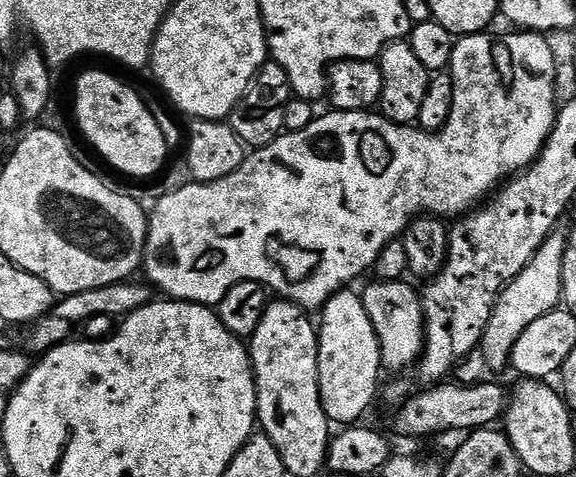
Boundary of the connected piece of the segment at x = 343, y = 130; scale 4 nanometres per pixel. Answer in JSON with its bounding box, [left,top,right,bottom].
[142,32,558,312]

